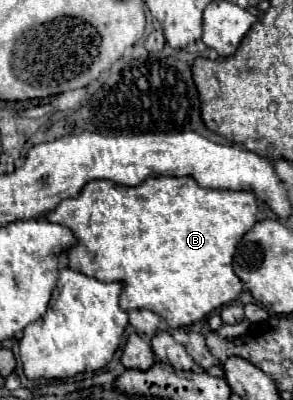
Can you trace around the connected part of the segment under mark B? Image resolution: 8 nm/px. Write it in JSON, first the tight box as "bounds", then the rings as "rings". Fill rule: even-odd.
{"bounds":[43,177,257,329],"rings":[[[149,177],[145,179],[141,185],[137,187],[125,187],[125,185],[117,185],[113,181],[89,181],[81,193],[73,199],[65,199],[61,201],[53,211],[45,213],[43,217],[51,223],[59,223],[63,227],[69,227],[71,233],[75,235],[77,243],[69,249],[65,249],[65,255],[69,259],[69,269],[73,271],[79,271],[87,277],[95,277],[99,281],[105,281],[105,283],[121,283],[123,285],[123,291],[119,295],[119,307],[123,311],[131,311],[131,309],[149,309],[153,313],[157,313],[161,319],[165,319],[165,323],[171,327],[171,329],[181,329],[181,327],[187,327],[187,325],[193,325],[197,321],[201,321],[203,317],[207,317],[211,311],[235,301],[241,293],[241,287],[243,283],[239,281],[239,277],[233,273],[231,269],[231,261],[233,261],[233,253],[235,253],[235,247],[239,243],[239,239],[255,225],[255,213],[257,213],[257,199],[253,193],[249,191],[217,191],[217,189],[201,189],[193,179],[189,177]]]}

